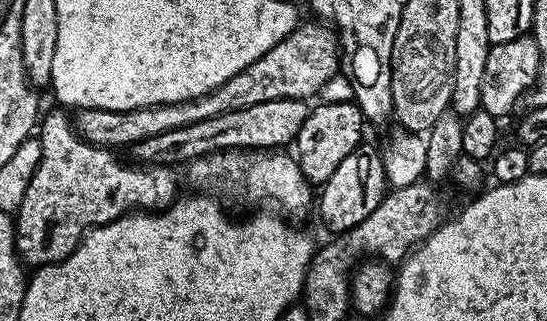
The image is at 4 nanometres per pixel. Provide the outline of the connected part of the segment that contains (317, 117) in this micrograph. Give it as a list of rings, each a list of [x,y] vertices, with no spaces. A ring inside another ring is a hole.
[[[353,101],[326,102],[323,106],[314,106],[308,120],[304,120],[304,128],[292,143],[293,153],[298,160],[300,172],[311,184],[321,184],[336,172],[337,166],[344,161],[344,156],[352,152],[357,146],[363,145],[362,126],[364,119],[362,109]],[[295,150],[295,151],[294,151]]]

